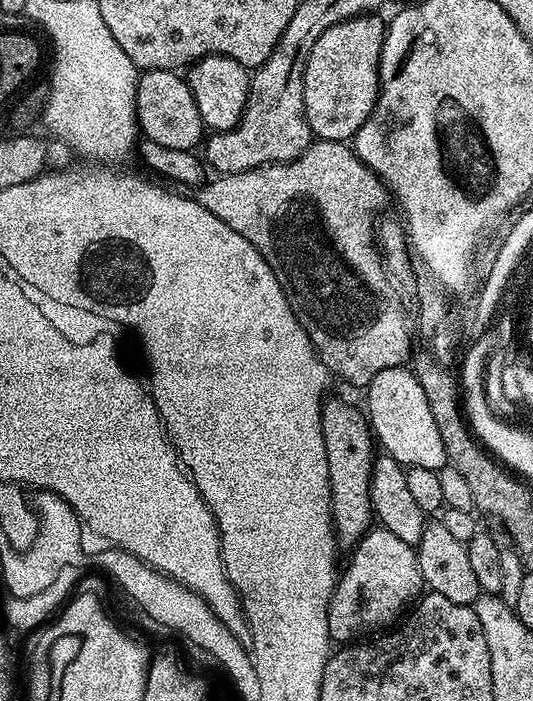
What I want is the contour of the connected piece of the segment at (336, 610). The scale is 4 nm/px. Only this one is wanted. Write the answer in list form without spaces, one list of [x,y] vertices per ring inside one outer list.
[[[379,526],[369,528],[351,552],[352,557],[349,558],[345,568],[343,565],[336,589],[328,599],[328,629],[333,641],[340,646],[371,637],[387,629],[389,627],[387,624],[404,607],[407,609],[421,595],[425,587],[415,547],[407,544],[402,538],[390,534],[390,530]]]

